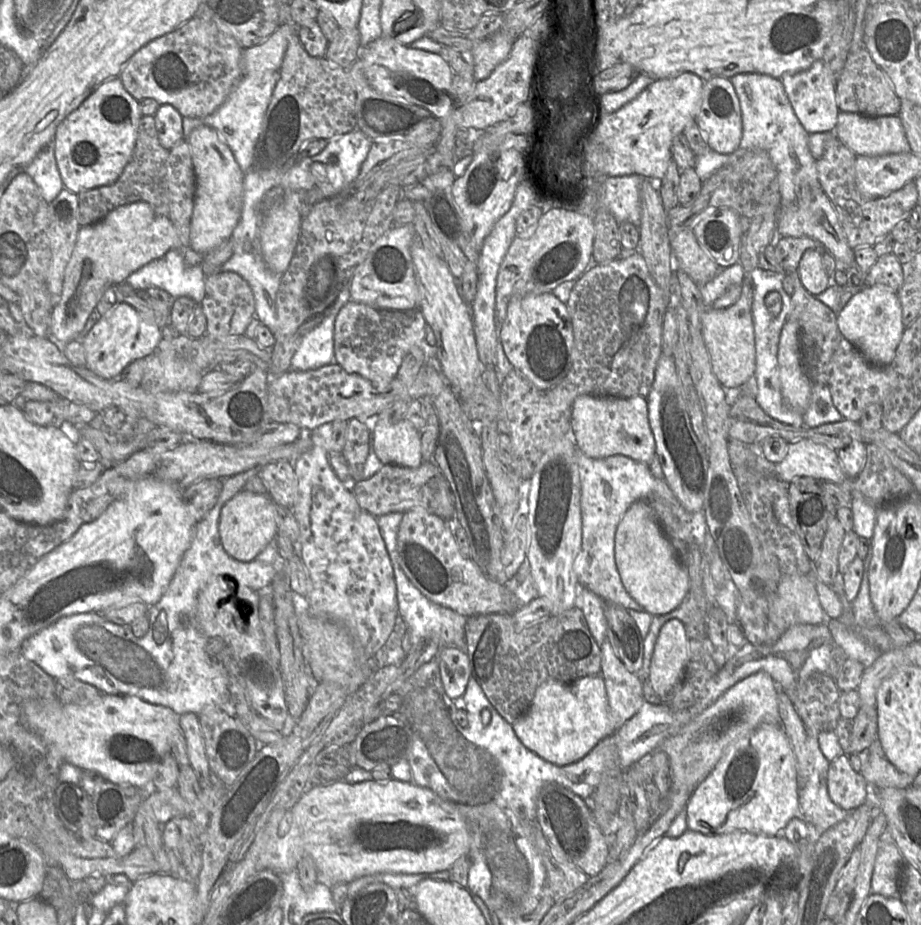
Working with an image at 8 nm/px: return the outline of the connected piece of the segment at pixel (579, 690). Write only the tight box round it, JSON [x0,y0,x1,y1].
[512,676,613,766]

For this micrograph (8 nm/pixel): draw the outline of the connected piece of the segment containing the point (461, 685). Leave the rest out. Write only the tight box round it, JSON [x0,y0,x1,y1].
[438,646,472,700]

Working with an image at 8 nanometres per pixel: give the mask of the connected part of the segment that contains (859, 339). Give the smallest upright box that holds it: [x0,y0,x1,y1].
[837,285,905,366]

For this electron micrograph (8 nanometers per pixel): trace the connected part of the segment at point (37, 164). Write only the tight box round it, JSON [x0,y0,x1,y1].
[23,143,65,203]

